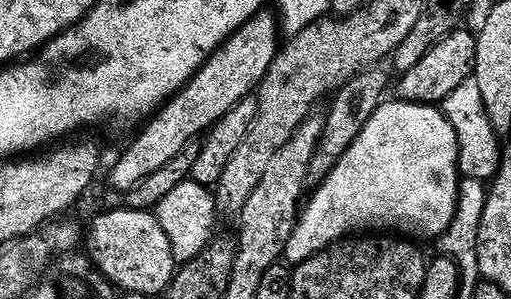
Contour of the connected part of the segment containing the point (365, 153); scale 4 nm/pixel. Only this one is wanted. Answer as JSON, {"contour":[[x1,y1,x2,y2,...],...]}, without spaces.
{"contour":[[400,99,392,100,386,100,377,108,355,143,351,143,351,147,337,160,337,165,325,176,325,180,316,186,313,198,311,193,283,254,290,266,302,265,324,249,352,238,358,231,388,231,393,235,408,235,413,239,440,239,451,227,463,180,458,172,460,148,457,146,455,128,440,108,416,105]]}

